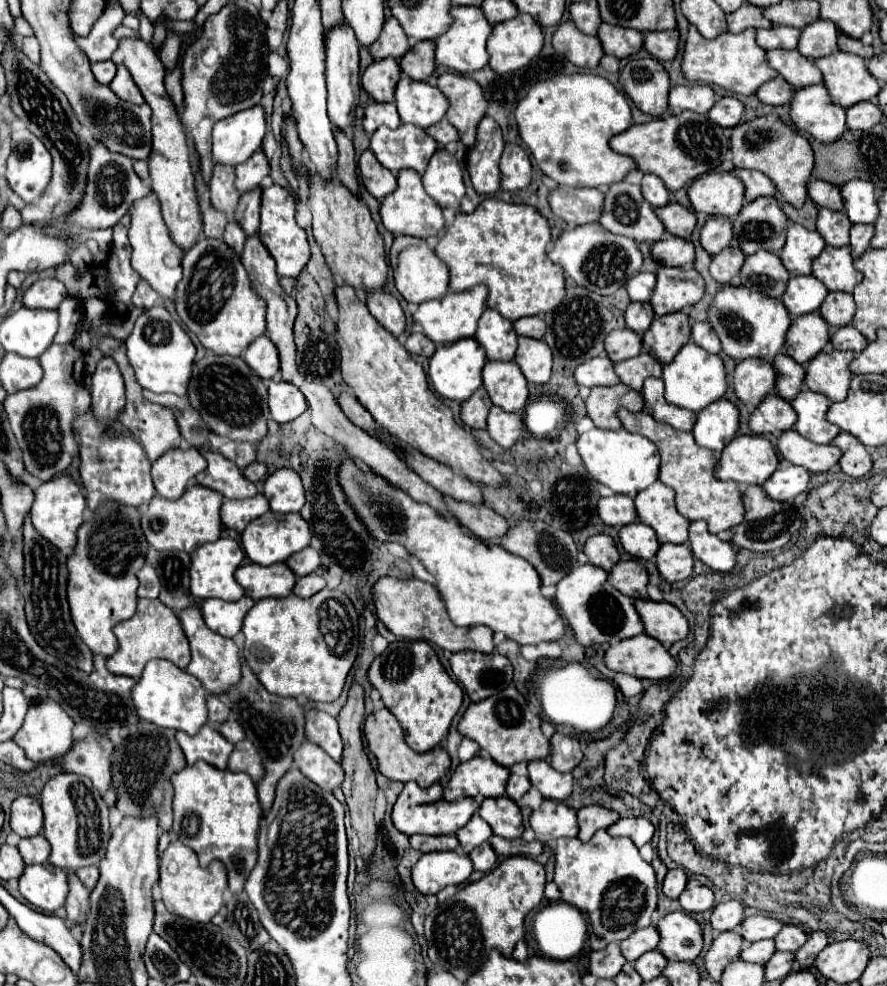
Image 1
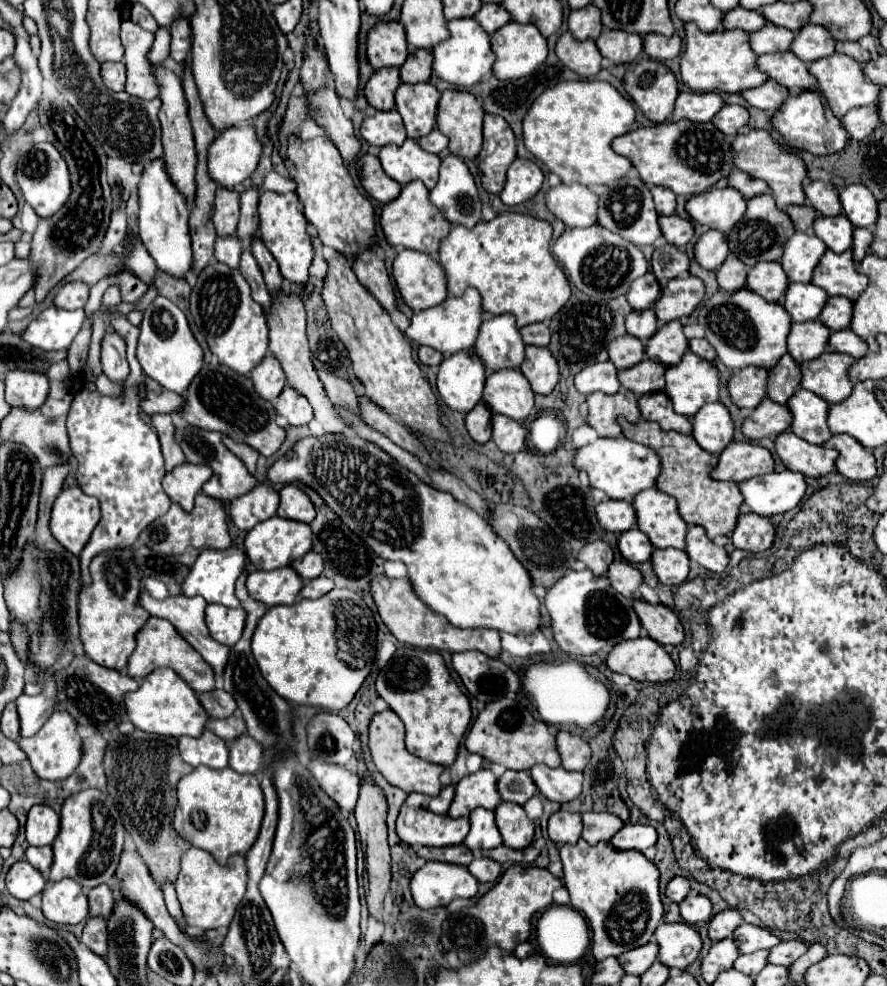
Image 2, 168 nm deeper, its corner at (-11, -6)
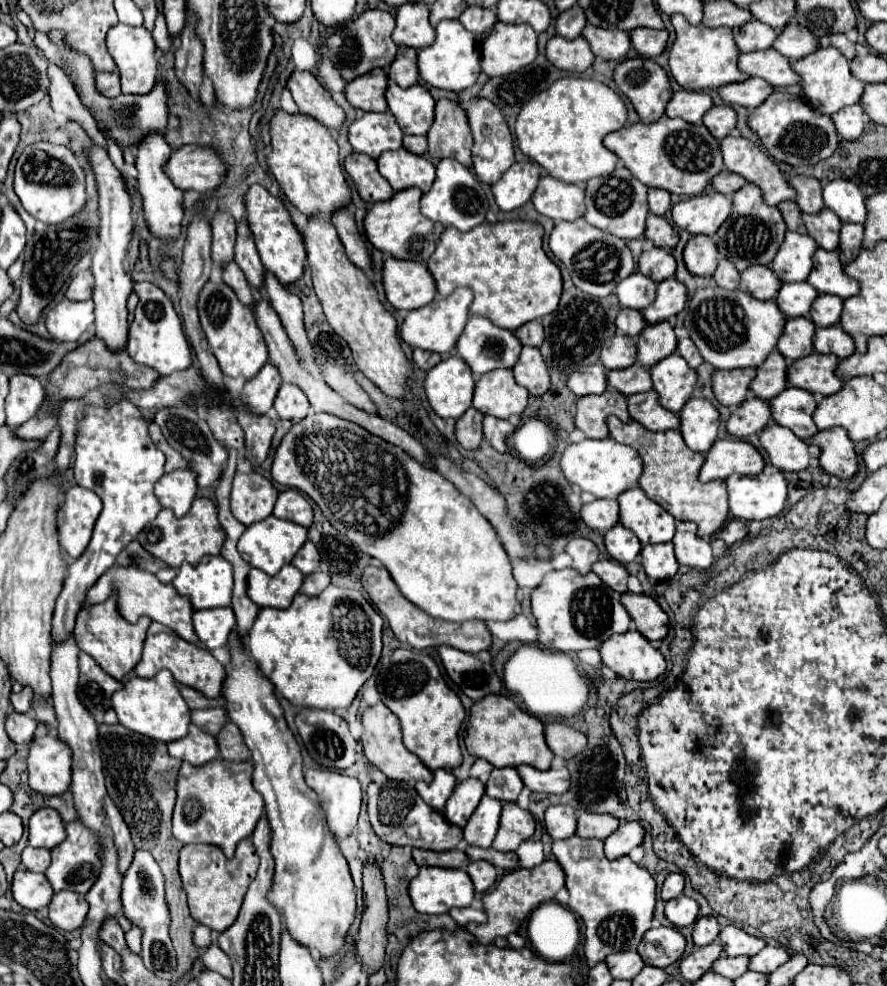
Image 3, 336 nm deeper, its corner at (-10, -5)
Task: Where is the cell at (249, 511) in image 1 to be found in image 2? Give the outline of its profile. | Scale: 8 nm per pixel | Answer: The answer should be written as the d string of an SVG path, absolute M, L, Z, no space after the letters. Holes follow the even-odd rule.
M257 484L247 494L231 500L229 514L237 528L251 530L255 524L273 518L277 512L279 494L269 484Z

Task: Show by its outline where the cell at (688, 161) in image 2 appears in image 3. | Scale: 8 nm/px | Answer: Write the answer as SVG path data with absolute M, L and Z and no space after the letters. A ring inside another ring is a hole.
M662 115L656 123L626 125L604 137L604 145L616 153L624 167L644 185L666 189L676 195L700 195L710 179L724 169L720 143L704 125L692 125L682 119Z

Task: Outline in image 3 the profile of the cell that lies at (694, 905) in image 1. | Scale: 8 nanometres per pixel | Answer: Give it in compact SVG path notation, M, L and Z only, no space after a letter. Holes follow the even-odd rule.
M678 895L676 899L666 903L666 917L676 927L692 925L698 919L698 911L700 911L700 905L686 895Z

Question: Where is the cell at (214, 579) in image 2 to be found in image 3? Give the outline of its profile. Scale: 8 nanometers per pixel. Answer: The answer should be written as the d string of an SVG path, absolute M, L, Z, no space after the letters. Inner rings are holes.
M206 555L198 565L182 563L172 585L180 595L190 597L194 609L230 607L232 565L220 555Z

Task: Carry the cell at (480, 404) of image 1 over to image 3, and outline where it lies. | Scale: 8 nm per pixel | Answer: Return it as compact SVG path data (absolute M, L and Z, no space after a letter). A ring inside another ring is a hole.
M470 407L456 423L456 439L466 449L478 449L484 435L482 435L482 419L484 415Z

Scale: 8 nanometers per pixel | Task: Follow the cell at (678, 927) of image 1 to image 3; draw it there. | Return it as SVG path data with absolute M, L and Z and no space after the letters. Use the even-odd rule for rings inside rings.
M656 927L646 931L638 945L638 953L646 965L668 967L682 959L686 939L676 927Z

